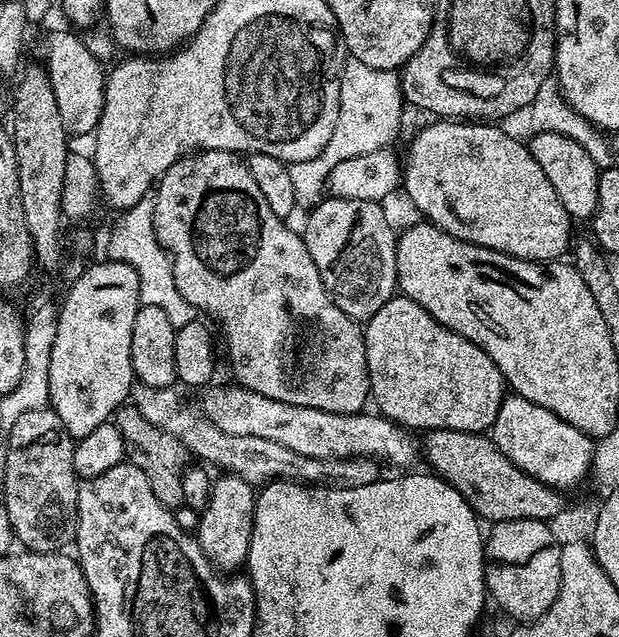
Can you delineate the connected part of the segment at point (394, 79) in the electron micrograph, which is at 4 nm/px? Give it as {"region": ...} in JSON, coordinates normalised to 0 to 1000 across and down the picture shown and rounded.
{"region":[[[556,93],[554,113],[548,118],[544,192],[532,223],[525,223],[525,235],[519,235],[512,248],[464,257],[478,322],[501,330],[523,312],[528,281],[538,273],[538,261],[544,261],[544,254],[557,254],[557,248],[577,248],[583,242],[603,242],[603,235],[637,228],[638,212],[651,195],[651,170],[651,127],[643,111],[609,110],[603,104],[590,104],[590,97],[582,94]]]}

